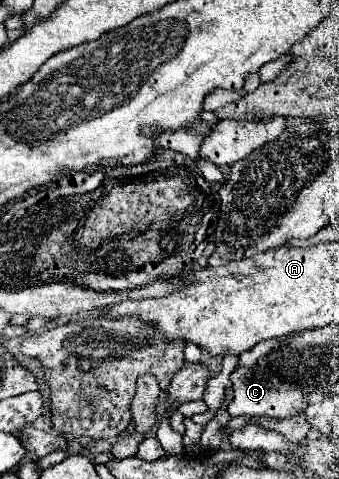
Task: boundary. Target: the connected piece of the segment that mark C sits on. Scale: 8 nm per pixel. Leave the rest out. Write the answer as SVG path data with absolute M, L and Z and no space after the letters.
M265 364L253 368L237 368L231 374L231 382L235 388L235 400L229 404L231 416L271 416L271 418L287 418L305 410L305 394L297 386L285 386L277 374Z

